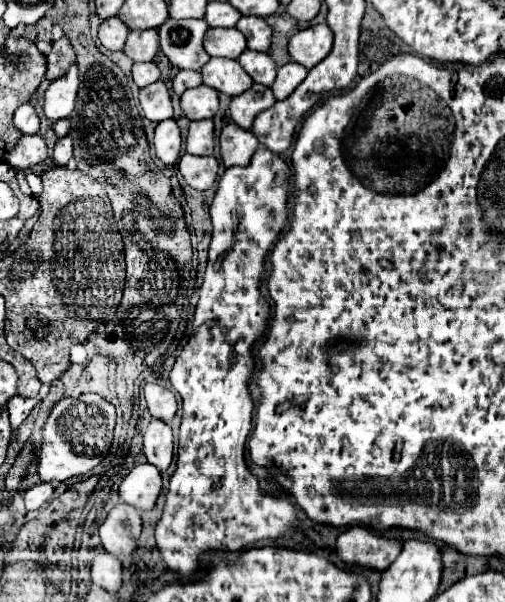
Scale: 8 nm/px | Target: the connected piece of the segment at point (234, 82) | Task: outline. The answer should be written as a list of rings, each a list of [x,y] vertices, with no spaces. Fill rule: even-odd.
[[[223,57],[209,59],[209,63],[201,69],[201,77],[207,87],[213,87],[229,97],[235,97],[253,85],[253,79],[241,69],[239,61]]]

